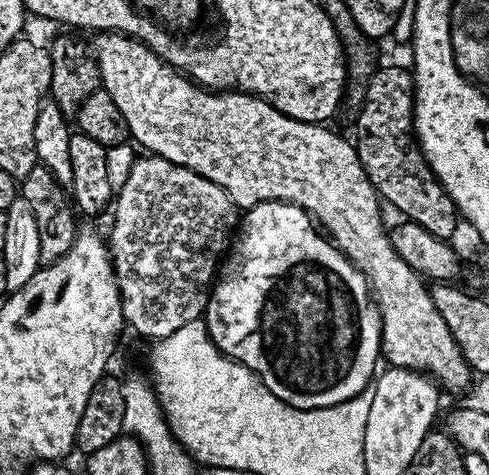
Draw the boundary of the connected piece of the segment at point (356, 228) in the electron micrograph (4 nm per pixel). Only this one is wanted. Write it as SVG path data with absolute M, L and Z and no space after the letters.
M101 32L94 37L94 40L93 55L99 62L99 73L103 79L102 91L107 92L109 98L113 98L117 110L121 110L121 114L125 114L125 122L127 123L130 139L140 149L143 147L143 150L146 150L148 153L165 158L177 166L185 166L189 170L209 178L209 182L221 186L221 190L225 190L225 194L229 194L229 198L235 203L235 207L240 210L257 206L263 200L280 200L286 204L296 204L298 208L304 208L312 221L317 222L318 227L326 233L331 243L336 248L340 248L345 254L345 258L349 258L349 262L353 262L353 266L357 266L357 270L361 270L361 274L366 278L368 289L371 295L375 297L375 304L379 308L379 317L381 318L382 359L384 361L388 360L386 363L393 368L413 368L417 372L430 374L444 389L463 388L467 383L468 385L472 383L472 369L467 367L467 359L463 357L457 342L453 338L453 334L449 334L449 326L445 326L445 318L441 318L441 314L437 314L437 306L433 306L431 292L425 283L424 277L413 271L405 262L405 258L401 258L401 254L397 254L397 250L393 250L388 225L383 225L383 216L379 213L381 197L375 191L373 185L371 185L370 180L368 180L354 143L348 137L346 140L345 137L338 136L335 132L330 132L327 126L323 124L306 124L300 120L289 118L285 114L281 114L281 110L274 108L262 96L253 96L242 90L208 90L200 88L193 80L176 71L171 65L164 64L160 56L153 54L140 40L134 40L132 36L124 36L121 32Z

